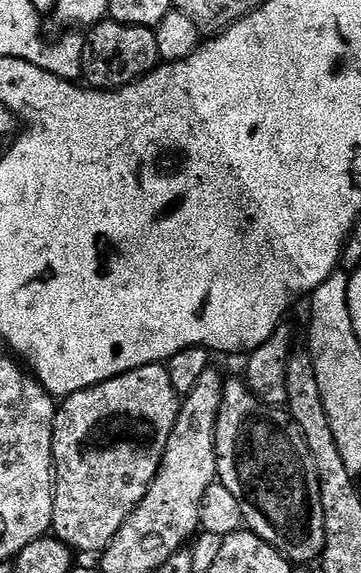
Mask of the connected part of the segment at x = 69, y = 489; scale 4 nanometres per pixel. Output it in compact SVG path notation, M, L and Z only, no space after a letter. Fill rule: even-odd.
M147 364L123 372L59 401L52 447L56 489L51 531L73 553L103 553L114 534L122 530L122 522L126 522L138 502L146 498L146 490L150 490L150 482L154 482L158 474L166 442L170 442L170 430L174 430L180 402L181 397L176 395L174 386L170 386L170 374L164 364Z

